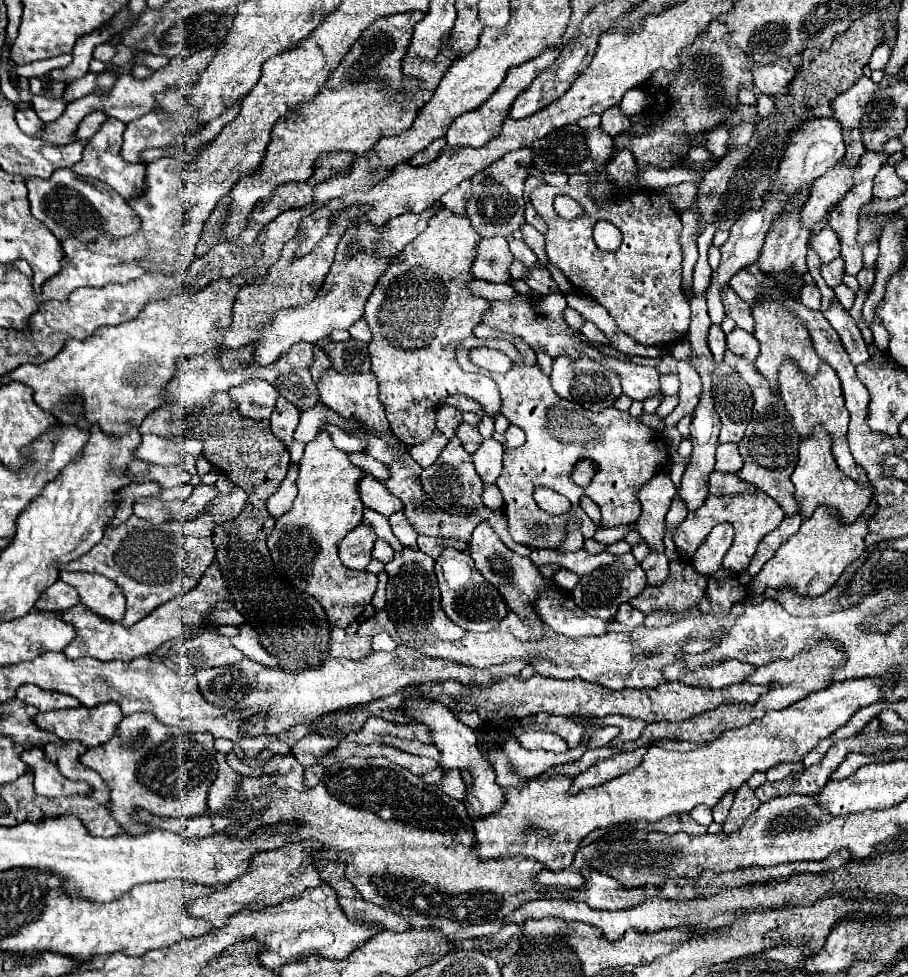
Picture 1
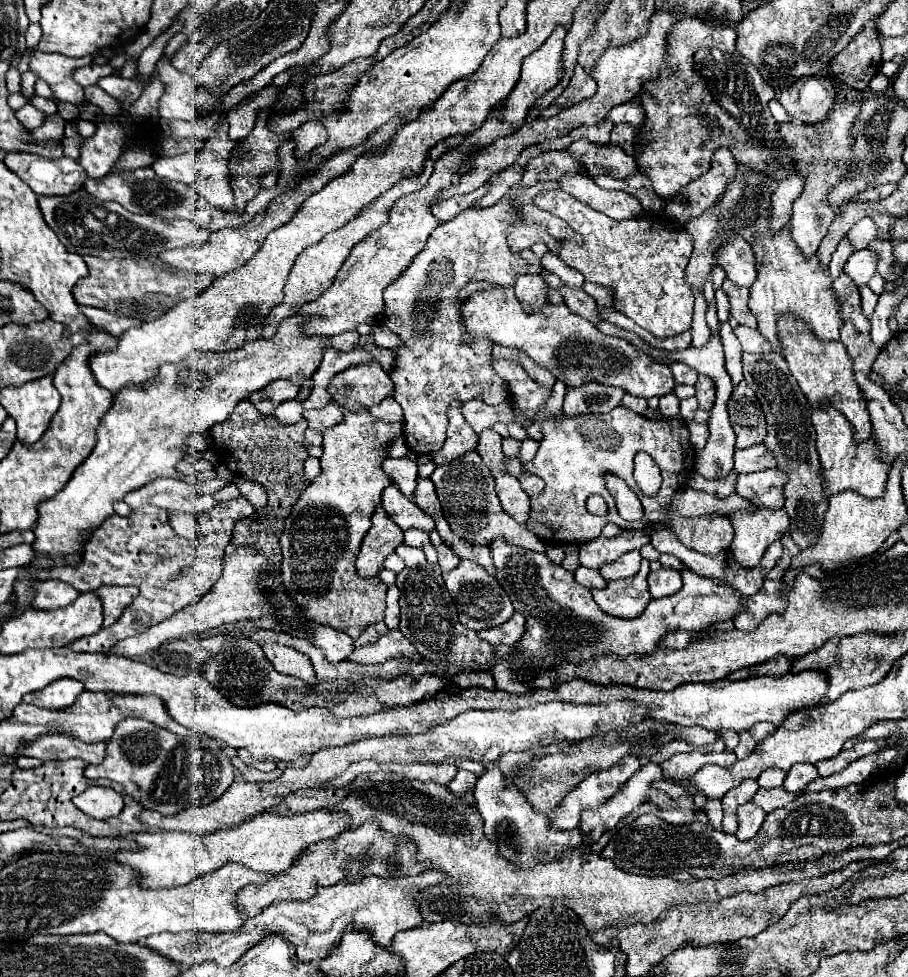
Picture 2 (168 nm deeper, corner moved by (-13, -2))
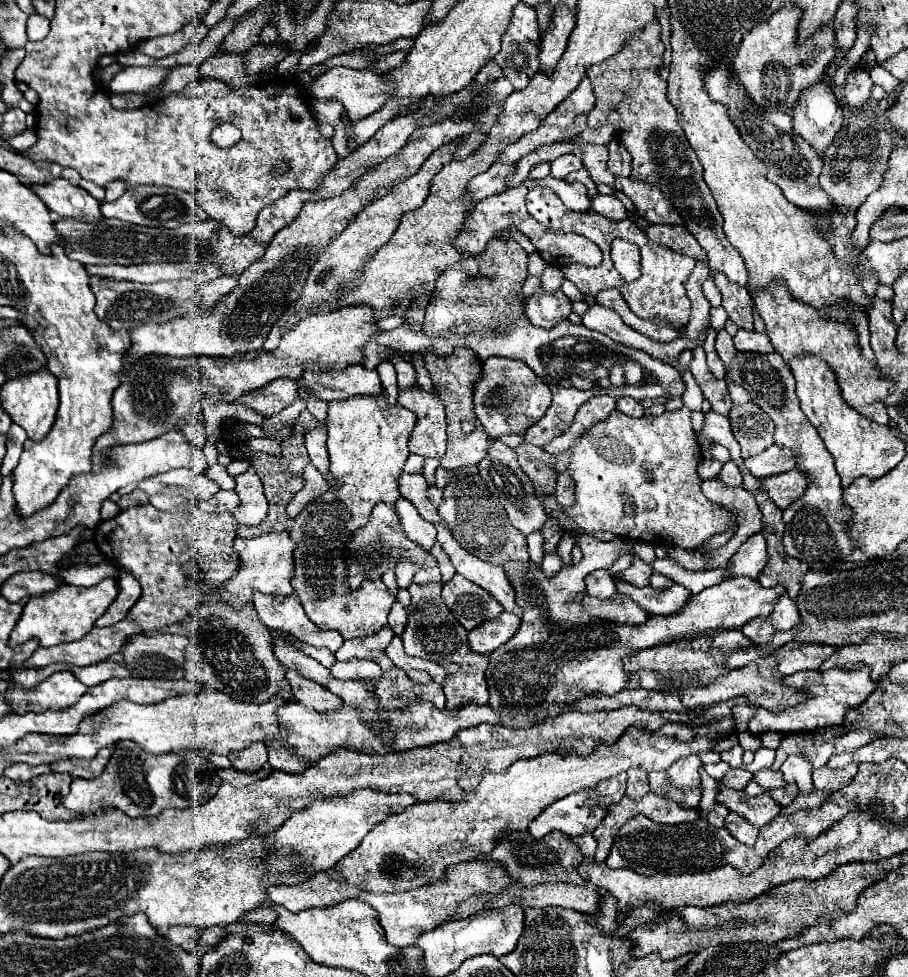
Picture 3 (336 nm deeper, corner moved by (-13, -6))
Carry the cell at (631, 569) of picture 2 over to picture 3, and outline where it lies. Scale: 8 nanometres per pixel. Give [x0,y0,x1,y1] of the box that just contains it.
[620,551,652,587]

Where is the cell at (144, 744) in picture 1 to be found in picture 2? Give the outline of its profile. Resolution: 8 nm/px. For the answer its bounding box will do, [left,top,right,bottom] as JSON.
[84,717,234,815]

